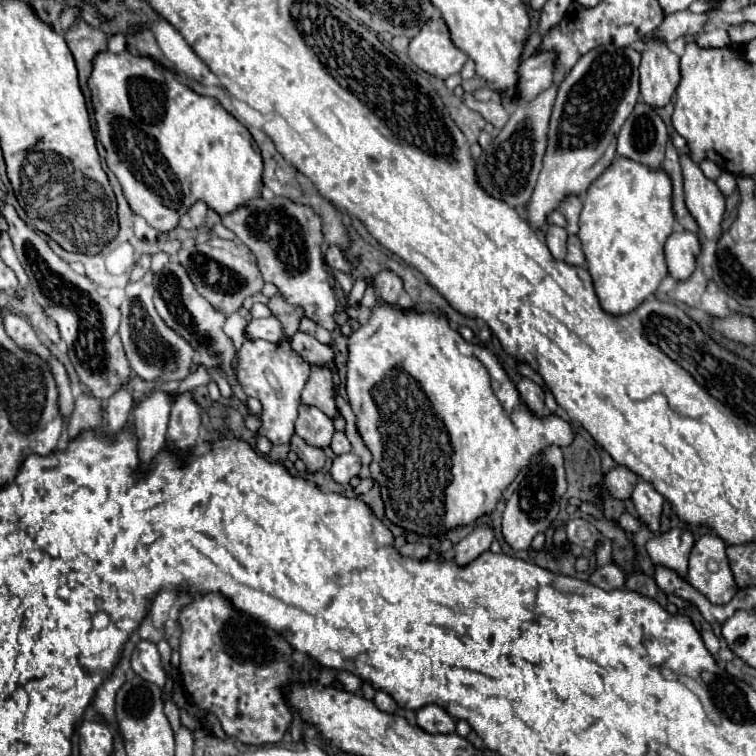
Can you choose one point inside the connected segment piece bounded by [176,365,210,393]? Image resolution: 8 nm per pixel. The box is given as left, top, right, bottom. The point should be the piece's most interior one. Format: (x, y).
(200, 377)

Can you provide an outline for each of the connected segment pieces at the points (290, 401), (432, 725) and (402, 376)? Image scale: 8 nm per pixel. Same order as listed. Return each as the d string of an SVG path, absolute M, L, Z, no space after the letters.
M245 339L237 353L237 379L243 389L255 389L255 395L263 405L259 435L265 435L273 445L289 443L297 419L297 407L301 403L299 395L309 379L311 365L291 349L291 343L279 341L269 343L263 339Z
M425 705L417 711L417 725L427 733L455 733L455 719L439 705Z
M377 303L371 309L369 321L363 323L357 331L353 331L347 339L347 395L349 395L349 403L353 407L353 413L357 415L357 429L359 435L363 437L365 445L369 447L369 451L373 453L373 461L371 461L371 477L381 485L381 497L385 501L385 515L389 521L393 521L395 525L405 527L407 531L413 533L421 533L421 535L433 535L433 537L441 537L441 533L447 533L449 529L457 527L457 525L469 525L475 523L477 517L491 513L503 493L503 489L515 479L515 475L519 473L519 469L523 469L541 449L549 447L549 445L559 445L559 447L567 447L573 443L573 429L571 423L557 417L557 415L545 415L545 417L537 417L533 411L529 411L529 407L521 405L517 407L517 419L515 423L511 421L511 417L507 415L507 411L503 409L503 405L499 403L499 399L495 397L493 389L491 389L491 377L485 369L485 365L473 355L475 345L467 343L455 329L451 329L449 319L445 313L441 315L433 315L431 311L421 311L421 309L399 309L387 303Z

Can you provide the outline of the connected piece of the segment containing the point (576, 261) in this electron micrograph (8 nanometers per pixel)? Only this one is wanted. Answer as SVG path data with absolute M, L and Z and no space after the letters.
M573 235L569 237L565 263L575 265L575 267L585 267L585 255L583 255L583 251L581 251L581 241L579 241L579 237L573 237Z

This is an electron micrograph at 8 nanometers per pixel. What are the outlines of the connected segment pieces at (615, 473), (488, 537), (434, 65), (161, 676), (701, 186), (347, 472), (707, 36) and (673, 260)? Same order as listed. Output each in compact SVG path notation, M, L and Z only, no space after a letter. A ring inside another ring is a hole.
M613 467L605 477L605 485L609 493L617 499L627 499L629 493L633 491L633 485L637 485L637 481L639 477L631 473L627 467Z
M481 525L481 527L473 529L463 541L459 541L455 545L455 561L459 565L467 565L469 561L473 561L483 551L489 549L493 537L495 535L493 535L493 527L491 525Z
M429 19L421 27L419 35L409 43L409 57L419 69L441 79L459 73L467 61L467 55L451 41L443 19Z
M139 641L139 645L135 647L135 651L131 655L131 667L145 681L151 681L151 683L159 685L161 689L165 689L167 673L163 669L163 663L161 663L161 657L159 657L155 643Z
M681 153L679 161L685 177L685 203L691 215L697 219L701 235L709 239L721 237L721 219L725 213L723 193L715 181L701 173L699 165L687 153Z
M345 453L333 459L331 477L337 483L349 483L349 479L359 473L359 469L361 469L361 459L355 453Z
M707 29L701 31L697 37L697 45L699 47L715 47L715 49L723 49L731 45L731 39L727 35L725 29Z
M675 231L665 243L665 259L669 275L685 281L693 275L699 257L699 237L689 231Z

